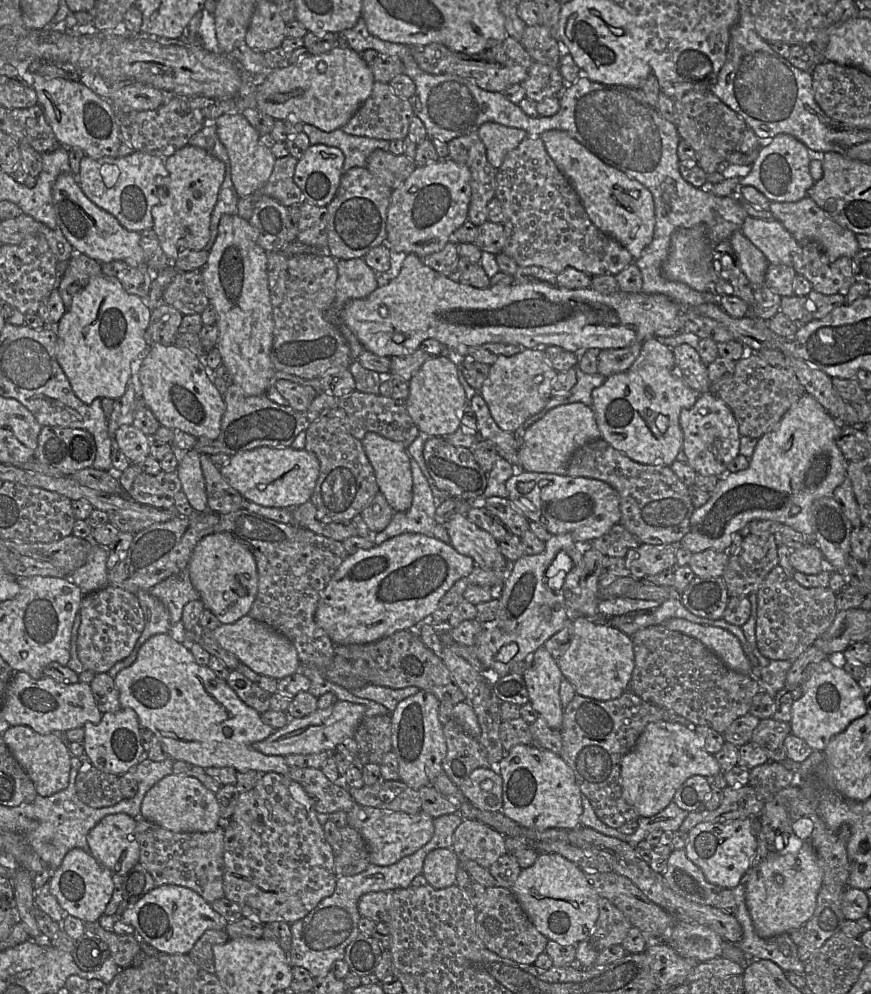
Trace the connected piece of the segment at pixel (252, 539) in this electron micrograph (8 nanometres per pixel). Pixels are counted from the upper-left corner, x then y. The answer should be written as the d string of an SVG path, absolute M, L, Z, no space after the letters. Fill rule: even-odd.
M239 509L220 515L215 532L230 532L253 554L258 572L258 591L248 616L267 624L286 636L295 646L299 660L319 672L332 669L335 658L335 644L315 621L315 612L321 593L334 573L349 555L342 542L316 534L298 525L283 524L264 516Z

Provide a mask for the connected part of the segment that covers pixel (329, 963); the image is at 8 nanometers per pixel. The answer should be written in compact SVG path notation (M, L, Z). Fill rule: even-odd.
M459 813L436 817L431 840L415 853L389 866L370 863L366 870L359 874L337 877L334 893L324 898L307 916L290 924L292 944L287 953L290 965L305 968L313 978L325 977L331 971L334 962L343 960L347 946L360 934L359 898L369 892L394 891L410 887L412 880L422 874L428 853L435 849L452 848L453 834L463 820Z

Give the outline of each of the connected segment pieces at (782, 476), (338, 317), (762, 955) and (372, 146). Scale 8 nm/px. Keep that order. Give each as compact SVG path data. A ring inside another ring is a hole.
M804 394L784 414L778 424L757 440L750 465L747 469L727 472L719 477L710 499L695 508L690 518L690 530L677 544L692 553L707 549L727 552L734 533L741 531L754 520L773 520L794 528L805 535L806 544L815 544L815 536L810 523L811 507L815 500L832 497L834 490L847 477L848 460L837 446L842 434L842 426L811 395Z
M363 258L338 260L335 298L326 311L326 318L338 328L347 340L352 361L358 361L365 349L343 322L342 309L349 300L366 298L378 287L378 274L365 263Z
M738 884L732 889L737 904L734 915L743 929L738 947L752 960L767 959L774 962L785 972L796 972L803 975L804 962L799 959L798 946L789 937L788 933L771 938L760 937L753 925L753 921L746 905L746 886Z
M303 124L303 132L309 137L311 145L323 144L339 148L344 156L343 171L353 167L367 167L368 157L376 149L388 151L390 142L364 136L353 136L342 129L325 132L314 125Z

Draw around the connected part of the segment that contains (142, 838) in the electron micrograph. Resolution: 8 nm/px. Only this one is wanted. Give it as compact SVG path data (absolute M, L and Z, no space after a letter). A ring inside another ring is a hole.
M136 820L136 838L139 843L139 863L153 877L156 886L174 884L188 887L208 903L225 897L224 876L224 830L220 826L213 832L178 833L148 821Z

